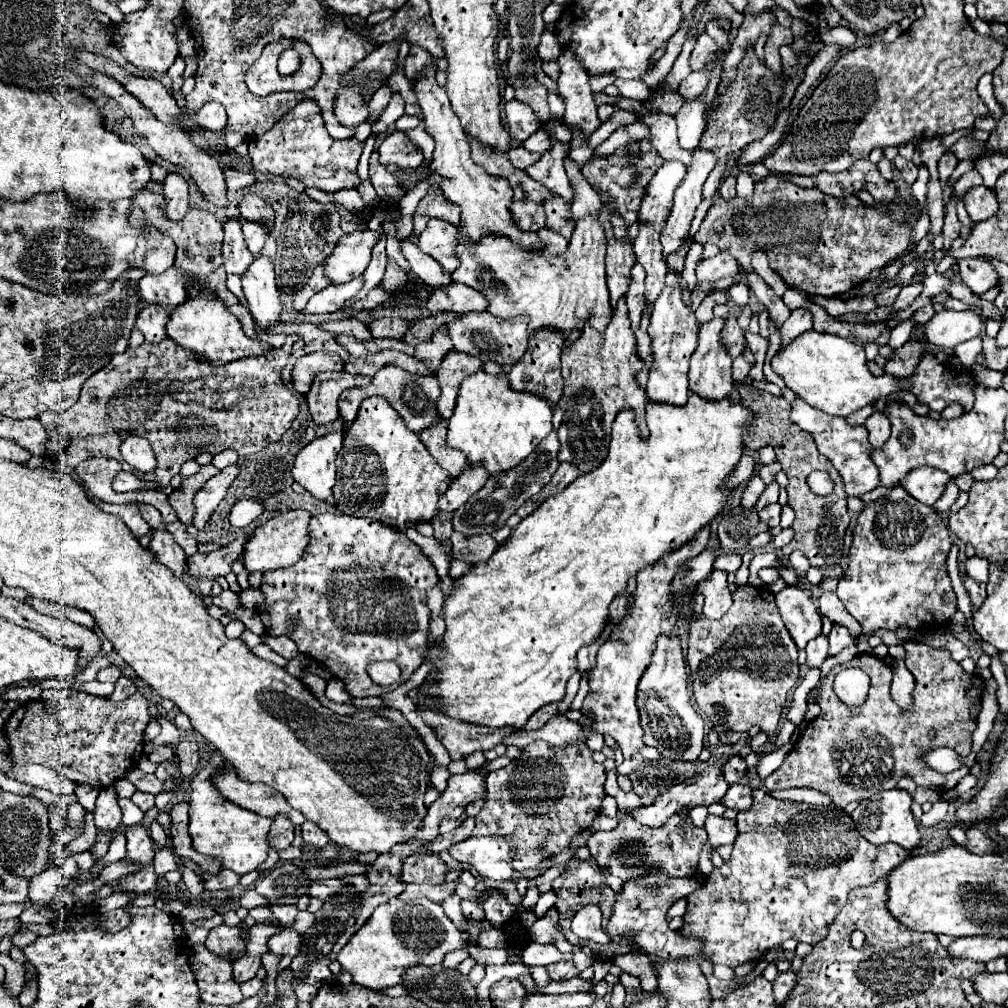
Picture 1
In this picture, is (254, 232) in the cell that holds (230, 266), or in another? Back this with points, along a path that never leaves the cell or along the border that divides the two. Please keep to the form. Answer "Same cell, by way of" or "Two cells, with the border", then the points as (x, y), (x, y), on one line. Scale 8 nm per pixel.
Two cells, with the border (243, 223), (242, 229), (244, 232), (246, 245), (248, 246), (248, 249), (252, 252), (252, 255), (255, 256)

